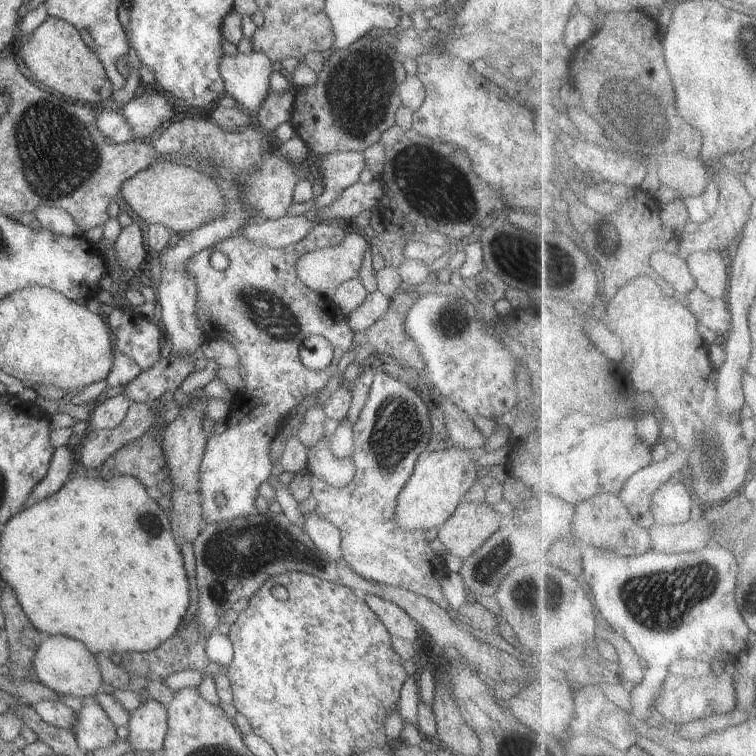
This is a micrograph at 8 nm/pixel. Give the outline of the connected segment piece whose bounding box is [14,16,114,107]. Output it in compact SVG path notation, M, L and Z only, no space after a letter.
M48 16L28 38L16 42L14 52L24 68L30 70L32 78L40 84L43 82L46 88L60 92L68 100L90 103L95 107L110 105L114 90L111 80L107 78L101 60L84 43L73 24Z

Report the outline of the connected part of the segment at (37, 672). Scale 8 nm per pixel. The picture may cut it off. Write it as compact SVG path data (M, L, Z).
M47 635L40 644L34 658L33 679L42 682L58 694L80 697L94 697L102 692L104 682L99 663L92 652L78 640L63 635Z

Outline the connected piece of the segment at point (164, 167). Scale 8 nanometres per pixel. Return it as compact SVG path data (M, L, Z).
M159 160L127 178L119 194L136 216L149 225L162 225L179 236L193 231L226 210L221 188L206 174L169 160Z

